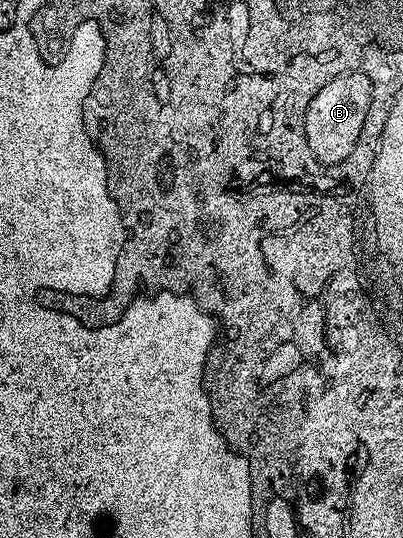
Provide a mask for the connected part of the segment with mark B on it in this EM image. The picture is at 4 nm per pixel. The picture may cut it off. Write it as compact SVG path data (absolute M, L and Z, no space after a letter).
M361 71L351 72L350 75L350 81L335 79L324 83L324 87L320 87L320 91L312 99L312 103L308 103L304 135L309 141L312 155L316 155L322 167L338 167L343 164L347 152L356 147L360 131L364 131L364 123L368 119L372 99L368 75Z

